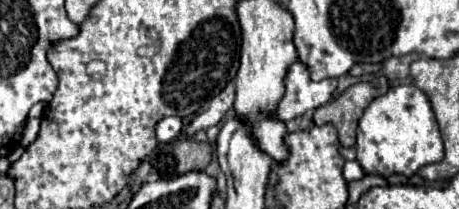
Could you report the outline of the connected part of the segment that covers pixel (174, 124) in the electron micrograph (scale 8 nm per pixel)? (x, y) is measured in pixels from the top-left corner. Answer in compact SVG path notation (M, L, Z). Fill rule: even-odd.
M167 116L157 124L157 140L159 142L171 142L175 140L183 130L183 122L179 116Z

